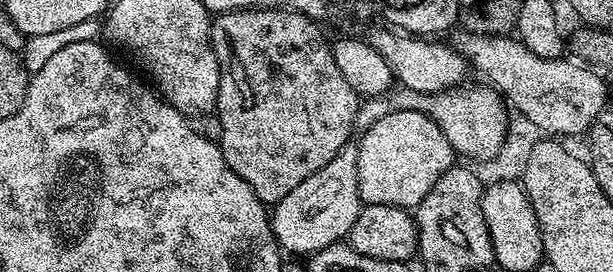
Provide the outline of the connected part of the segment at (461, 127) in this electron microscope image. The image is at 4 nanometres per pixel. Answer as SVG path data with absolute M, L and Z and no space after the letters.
M396 86L382 95L367 97L356 115L356 128L369 128L374 122L386 118L387 114L401 113L402 110L415 110L432 118L446 135L457 155L474 158L475 161L492 159L507 143L509 132L508 113L506 114L503 96L495 88L482 86L462 86L439 93L421 93L409 87Z

